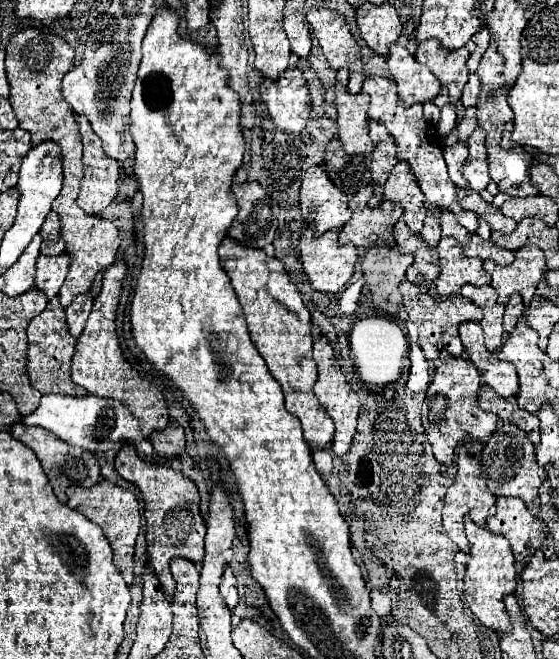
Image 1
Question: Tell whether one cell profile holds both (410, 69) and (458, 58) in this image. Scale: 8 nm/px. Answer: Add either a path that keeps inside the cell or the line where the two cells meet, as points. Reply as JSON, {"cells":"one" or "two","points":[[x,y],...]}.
{"cells":"two","points":[[414,54],[417,61],[422,63],[422,66],[427,66],[442,86]]}

